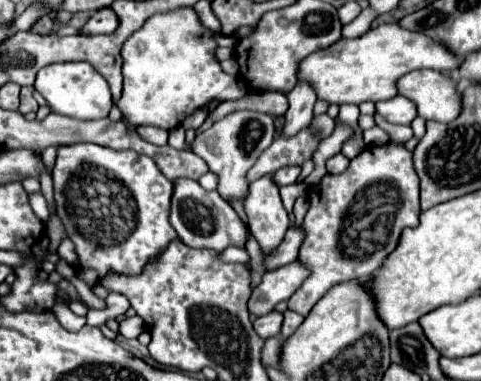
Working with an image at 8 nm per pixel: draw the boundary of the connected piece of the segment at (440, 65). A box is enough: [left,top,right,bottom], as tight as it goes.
[299,23,461,103]

